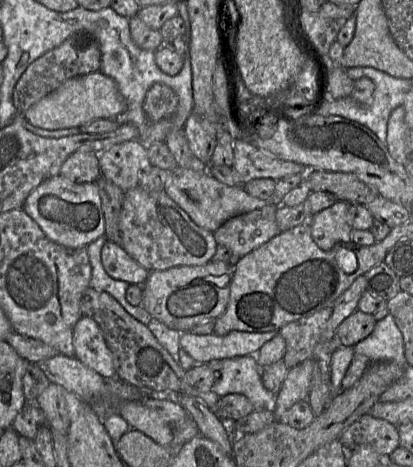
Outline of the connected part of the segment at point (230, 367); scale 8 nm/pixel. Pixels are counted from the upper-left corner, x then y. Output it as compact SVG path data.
M256 355L240 356L235 358L220 359L207 363L214 371L215 383L212 391L219 397L224 397L227 394L243 394L253 404L255 411L272 410L276 400L276 394L267 390L262 383L261 372Z

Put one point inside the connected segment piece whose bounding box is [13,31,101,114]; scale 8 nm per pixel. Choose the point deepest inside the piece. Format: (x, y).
(80, 54)

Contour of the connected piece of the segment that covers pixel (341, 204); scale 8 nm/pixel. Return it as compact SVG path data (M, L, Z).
M337 200L312 216L311 235L322 250L351 242L353 228L349 223L349 206L347 202Z

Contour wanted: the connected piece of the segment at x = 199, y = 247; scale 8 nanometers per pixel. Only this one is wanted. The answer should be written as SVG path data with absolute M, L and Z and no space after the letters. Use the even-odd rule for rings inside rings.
M137 186L125 193L119 217L120 246L148 271L167 270L177 266L201 266L212 261L218 243L213 232L198 226L164 190L148 191Z

